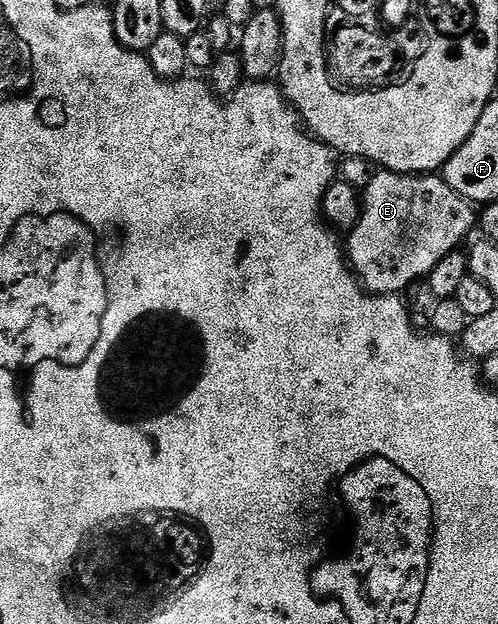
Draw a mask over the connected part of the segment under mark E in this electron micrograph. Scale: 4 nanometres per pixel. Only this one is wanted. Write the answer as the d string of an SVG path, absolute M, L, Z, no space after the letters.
M382 169L376 170L375 177L374 177L373 181L369 181L369 185L361 193L361 198L363 200L363 212L361 213L361 217L357 221L357 225L355 226L355 228L352 229L350 231L350 233L346 236L346 239L345 239L345 254L346 254L348 260L351 264L351 270L355 272L359 282L362 283L364 288L366 288L366 290L368 292L370 292L370 294L372 294L372 295L399 295L400 293L403 293L403 290L405 290L406 287L411 287L411 286L414 285L415 282L418 281L419 275L422 275L422 277L429 276L431 271L434 269L434 267L447 254L452 254L453 252L460 250L460 248L463 247L463 245L462 245L463 238L465 238L466 235L469 234L470 231L474 229L474 227L475 227L475 230L476 230L476 227L477 227L477 211L476 211L476 208L467 199L462 199L461 196L458 195L458 193L456 193L456 191L454 191L453 188L451 188L451 186L449 186L444 181L444 179L442 177L440 177L438 174L435 174L435 173L432 173L430 175L399 175L395 171L385 171L385 170L382 170Z

